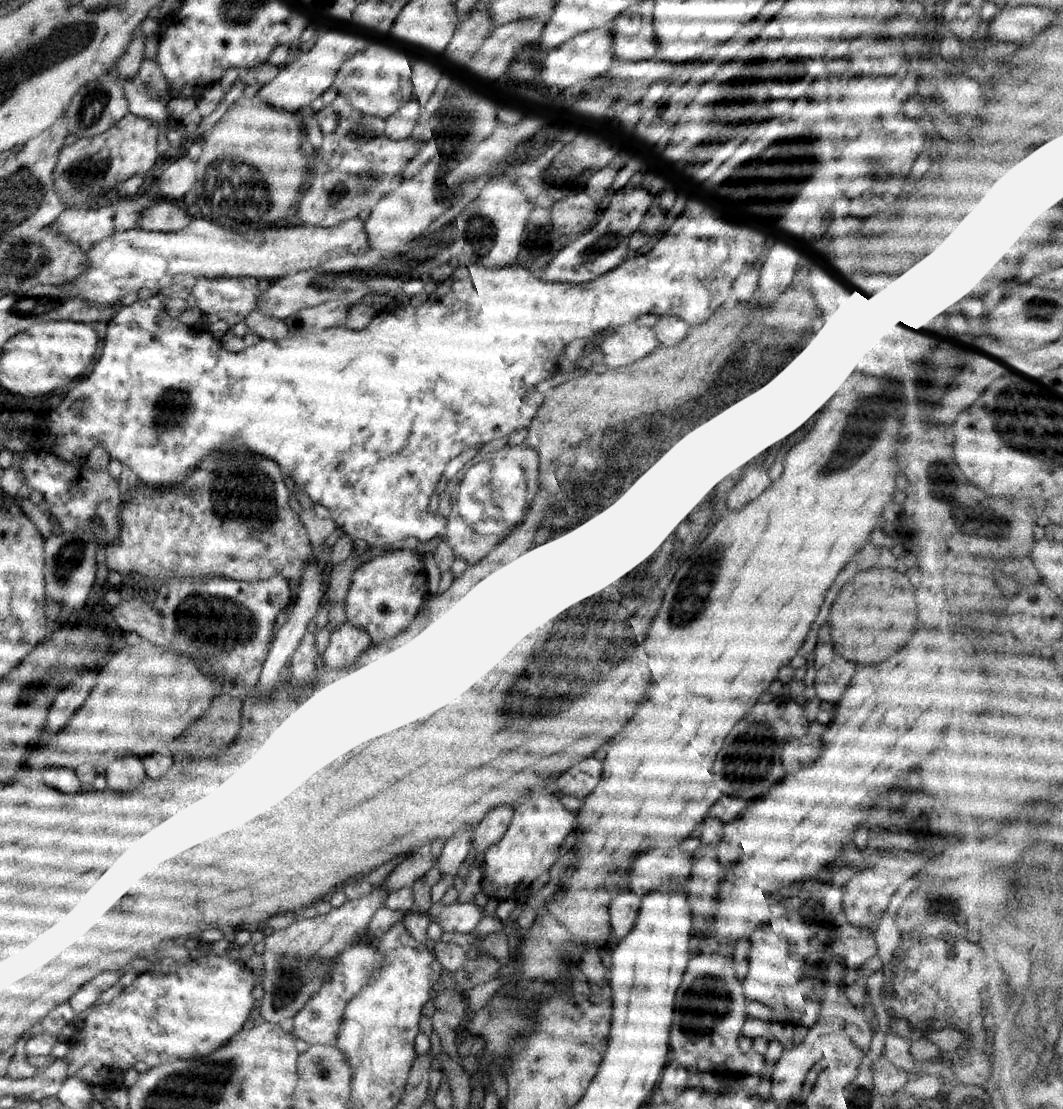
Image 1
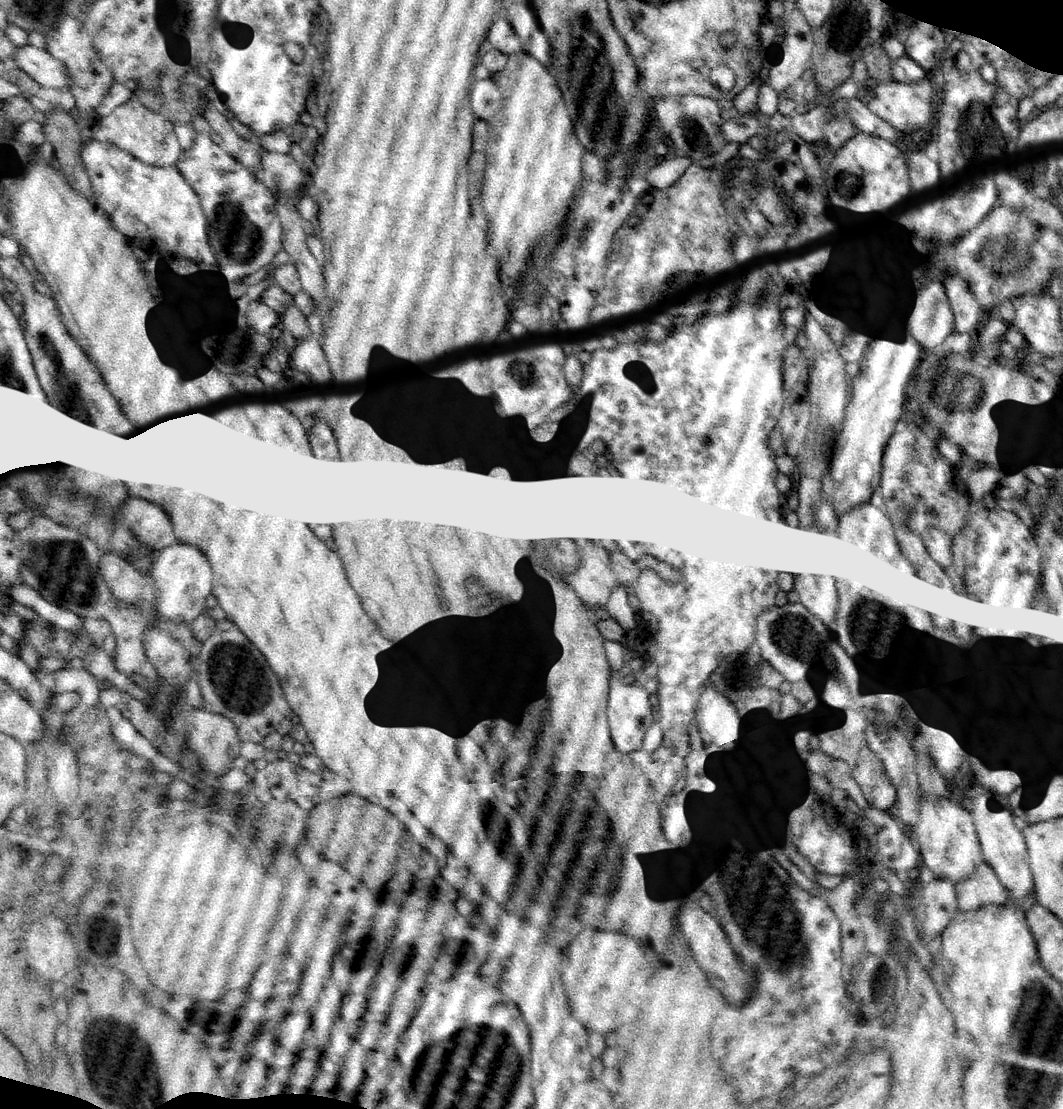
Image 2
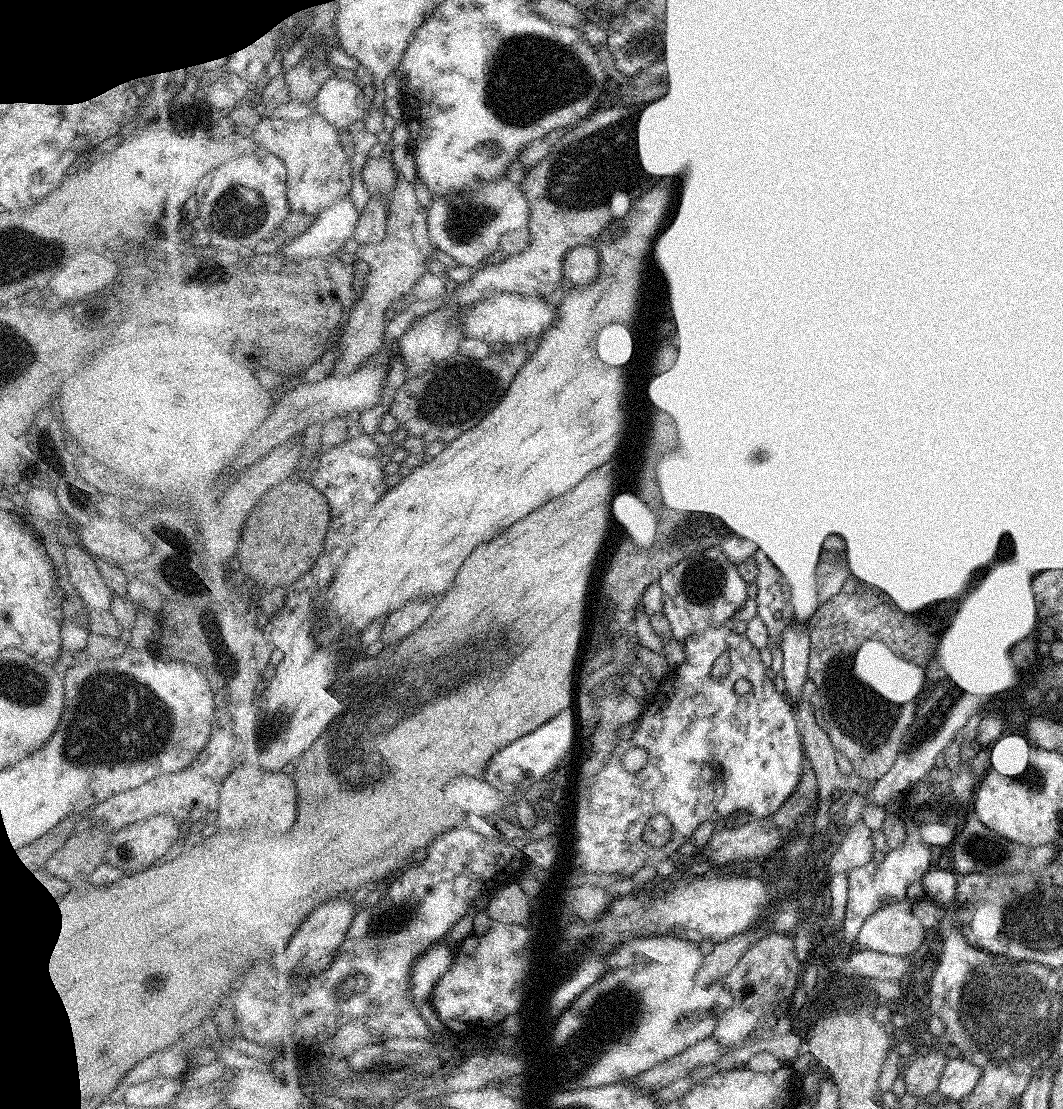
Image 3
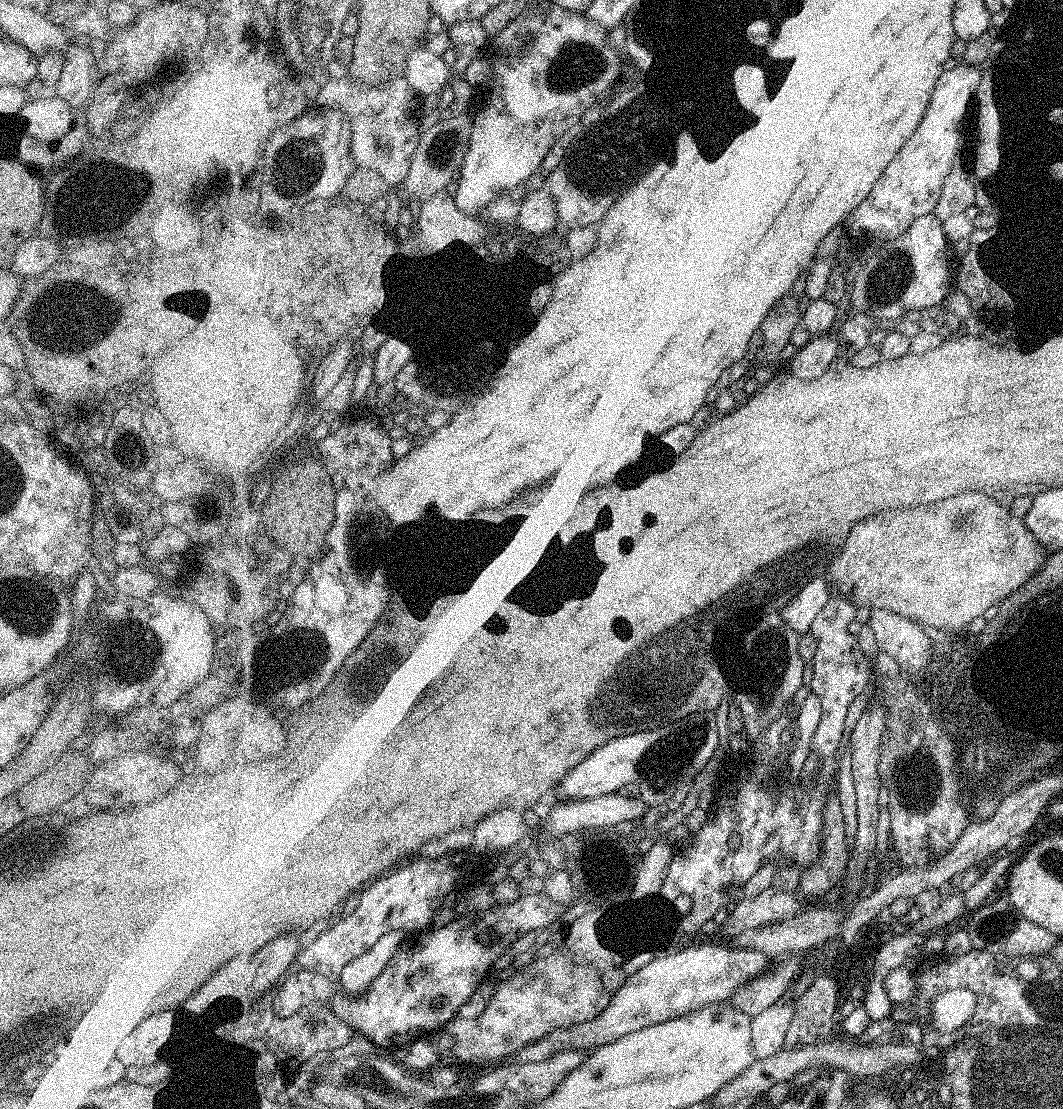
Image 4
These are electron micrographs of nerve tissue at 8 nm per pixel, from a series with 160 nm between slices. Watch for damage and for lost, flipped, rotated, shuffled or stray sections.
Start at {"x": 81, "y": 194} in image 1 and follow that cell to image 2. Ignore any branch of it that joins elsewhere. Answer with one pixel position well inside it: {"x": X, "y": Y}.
{"x": 1038, "y": 316}

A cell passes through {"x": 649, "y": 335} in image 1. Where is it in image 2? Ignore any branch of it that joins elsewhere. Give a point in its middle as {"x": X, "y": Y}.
{"x": 629, "y": 712}

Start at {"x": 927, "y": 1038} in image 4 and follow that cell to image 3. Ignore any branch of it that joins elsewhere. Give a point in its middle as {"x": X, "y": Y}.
{"x": 1055, "y": 918}

